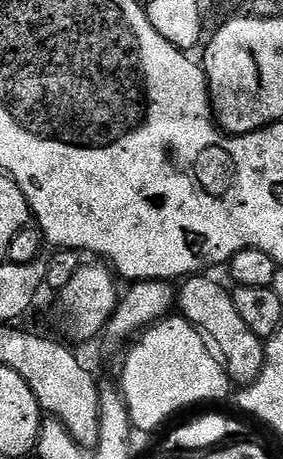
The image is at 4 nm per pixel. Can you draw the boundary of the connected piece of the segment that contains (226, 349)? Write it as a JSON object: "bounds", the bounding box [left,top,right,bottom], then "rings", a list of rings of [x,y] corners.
{"bounds":[177,274,265,386],"rings":[[[196,274],[184,279],[177,288],[177,312],[184,320],[189,321],[192,326],[202,332],[209,341],[210,347],[217,353],[222,365],[227,369],[227,379],[235,386],[246,386],[252,384],[261,374],[263,369],[263,353],[265,351],[264,341],[249,326],[245,326],[241,314],[237,314],[237,306],[233,306],[233,298],[228,289],[223,289],[215,280],[210,280],[210,275]]]}

